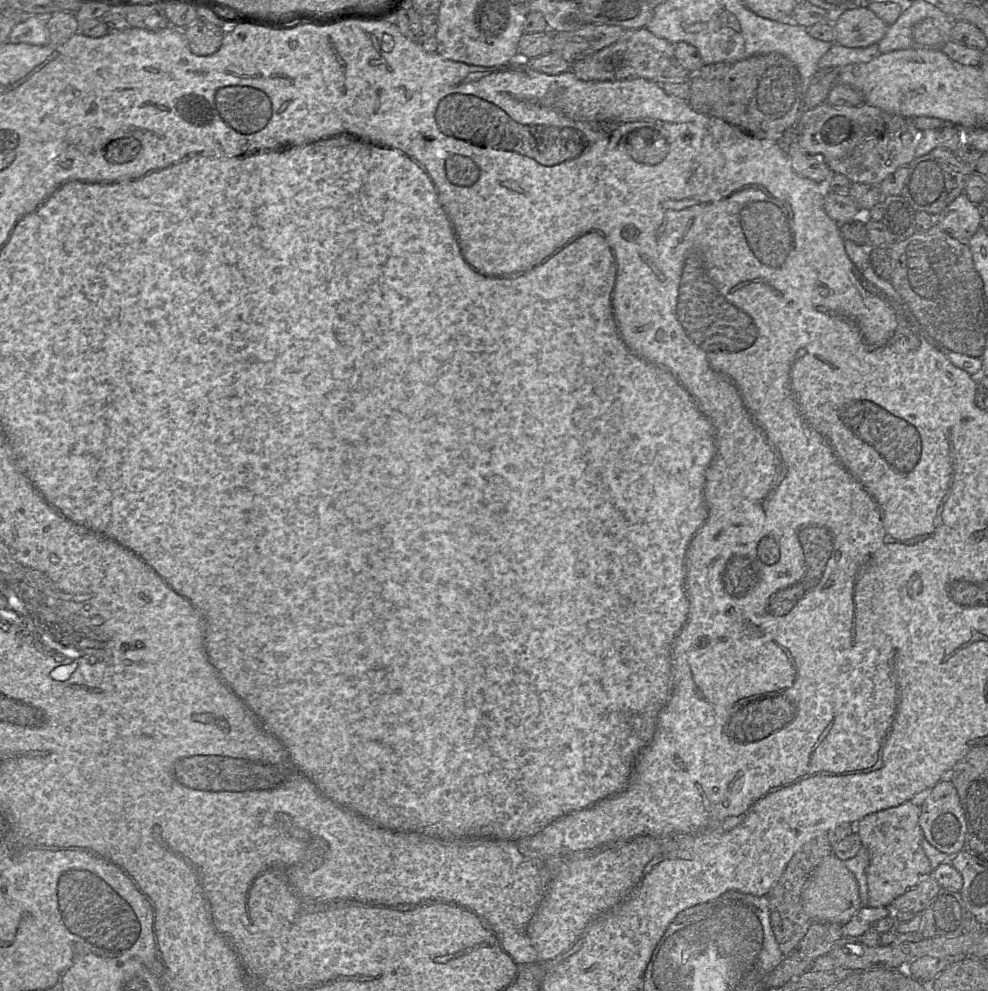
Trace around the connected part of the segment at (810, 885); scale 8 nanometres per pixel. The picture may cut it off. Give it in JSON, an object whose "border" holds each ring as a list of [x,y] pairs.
{"border":[[[833,853],[825,857],[814,869],[801,894],[802,905],[812,922],[829,922],[844,925],[862,906],[855,876]]]}

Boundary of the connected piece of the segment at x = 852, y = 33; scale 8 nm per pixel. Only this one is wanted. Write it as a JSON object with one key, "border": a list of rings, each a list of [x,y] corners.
{"border":[[[864,3],[838,16],[831,16],[829,23],[834,26],[834,43],[848,48],[866,48],[878,44],[889,27]]]}

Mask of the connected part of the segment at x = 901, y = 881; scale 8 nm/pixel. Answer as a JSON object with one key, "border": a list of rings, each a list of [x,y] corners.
{"border":[[[908,801],[871,813],[855,825],[855,832],[870,856],[867,868],[869,907],[888,907],[920,880],[932,875],[933,869],[921,844],[924,833],[919,824],[920,812],[921,806]]]}

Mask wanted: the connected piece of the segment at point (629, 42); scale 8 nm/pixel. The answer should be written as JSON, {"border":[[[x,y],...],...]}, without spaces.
{"border":[[[646,28],[625,30],[621,38],[608,47],[572,64],[571,71],[583,81],[619,81],[644,78],[659,82],[671,59],[674,58],[674,44],[658,38]]]}

